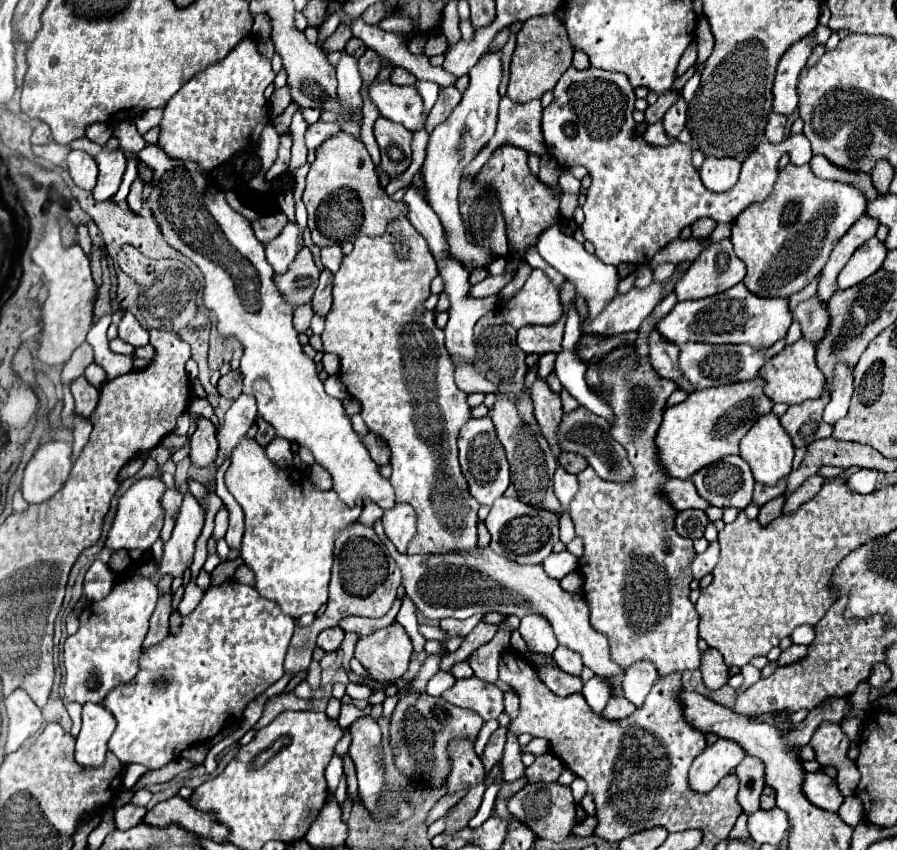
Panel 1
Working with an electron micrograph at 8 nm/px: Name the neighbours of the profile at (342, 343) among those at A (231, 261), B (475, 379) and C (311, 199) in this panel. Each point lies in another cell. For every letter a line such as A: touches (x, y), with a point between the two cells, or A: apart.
A: touches (393, 489)
B: touches (456, 384)
C: touches (384, 230)

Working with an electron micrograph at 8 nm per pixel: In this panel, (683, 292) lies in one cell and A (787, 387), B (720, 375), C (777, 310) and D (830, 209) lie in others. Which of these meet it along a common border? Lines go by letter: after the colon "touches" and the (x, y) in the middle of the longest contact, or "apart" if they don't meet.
A: apart
B: apart
C: touches (712, 294)
D: touches (739, 258)

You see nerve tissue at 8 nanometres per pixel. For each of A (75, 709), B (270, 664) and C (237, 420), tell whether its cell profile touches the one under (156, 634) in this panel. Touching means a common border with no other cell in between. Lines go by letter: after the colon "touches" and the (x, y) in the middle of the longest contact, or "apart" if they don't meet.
A: apart
B: touches (156, 644)
C: apart

